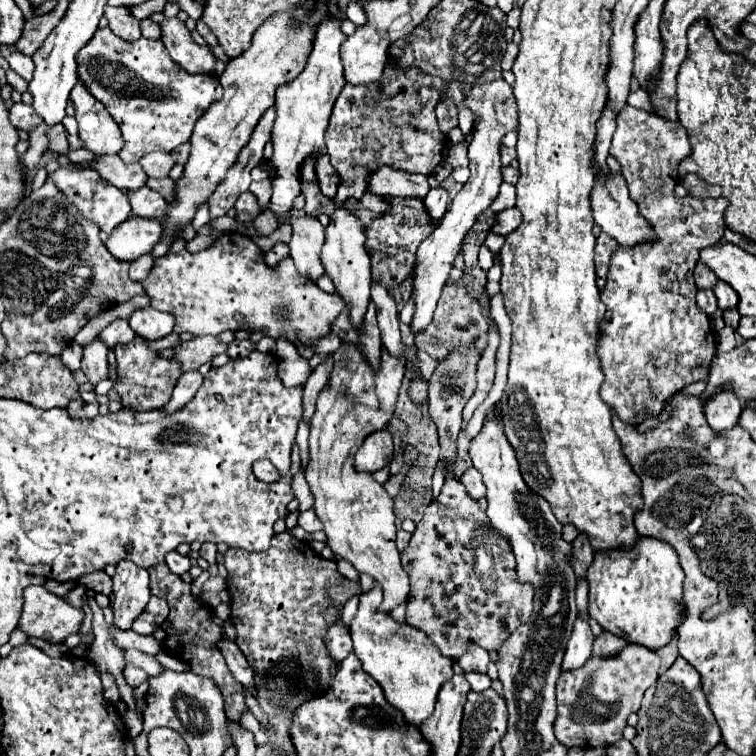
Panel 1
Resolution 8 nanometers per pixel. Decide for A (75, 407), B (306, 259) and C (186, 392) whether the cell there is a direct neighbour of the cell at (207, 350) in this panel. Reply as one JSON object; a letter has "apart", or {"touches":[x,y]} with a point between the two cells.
{"A":"apart","B":"apart","C":{"touches":[190,370]}}

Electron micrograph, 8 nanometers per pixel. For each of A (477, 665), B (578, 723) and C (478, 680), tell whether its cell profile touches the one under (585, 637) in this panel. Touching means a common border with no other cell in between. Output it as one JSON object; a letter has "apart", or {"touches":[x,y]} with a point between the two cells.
{"A":"apart","B":{"touches":[578,668]},"C":"apart"}

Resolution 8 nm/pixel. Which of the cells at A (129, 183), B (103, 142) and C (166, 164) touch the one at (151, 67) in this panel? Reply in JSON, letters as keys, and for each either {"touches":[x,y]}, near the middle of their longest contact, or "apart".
{"A":{"touches":[125,161]},"B":{"touches":[106,111]},"C":{"touches":[154,151]}}

